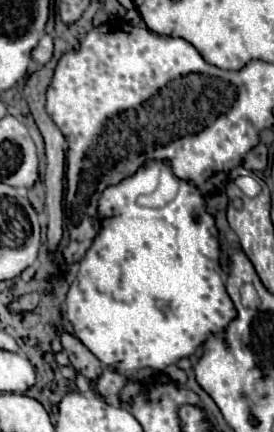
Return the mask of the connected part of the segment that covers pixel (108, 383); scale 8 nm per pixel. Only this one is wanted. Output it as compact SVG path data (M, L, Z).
M104 369L102 375L100 375L98 381L96 381L96 389L98 389L98 393L100 393L110 405L120 405L118 391L120 391L120 387L124 385L124 381L126 381L126 377L116 375L116 373L110 371L110 369Z

